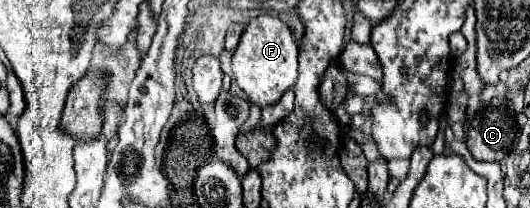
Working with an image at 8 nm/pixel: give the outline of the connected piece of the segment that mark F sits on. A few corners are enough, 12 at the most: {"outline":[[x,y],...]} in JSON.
{"outline":[[275,16],[253,18],[233,54],[239,88],[275,104],[299,48]]}

